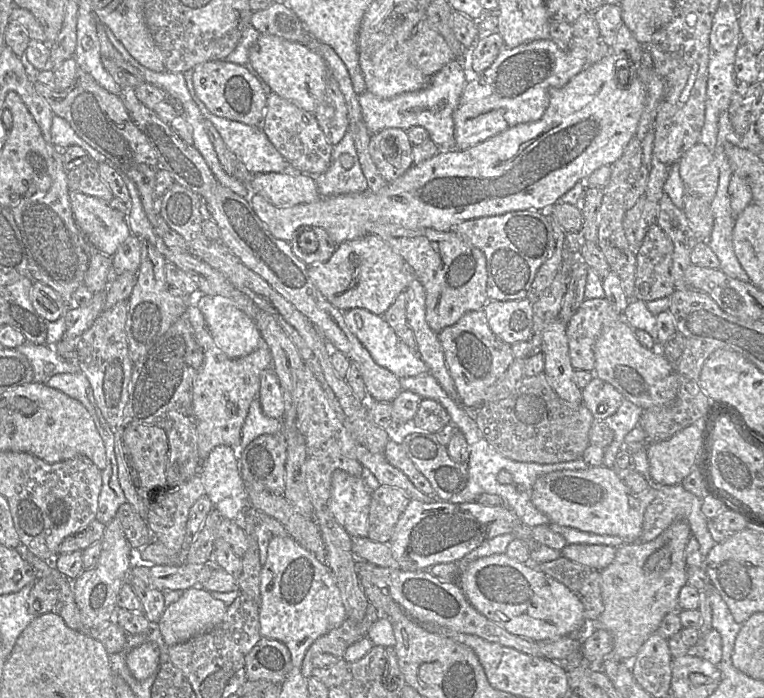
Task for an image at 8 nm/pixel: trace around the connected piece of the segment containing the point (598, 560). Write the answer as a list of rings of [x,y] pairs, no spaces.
[[[568,544],[561,550],[564,557],[599,571],[614,561],[616,551],[616,547],[601,544]]]

